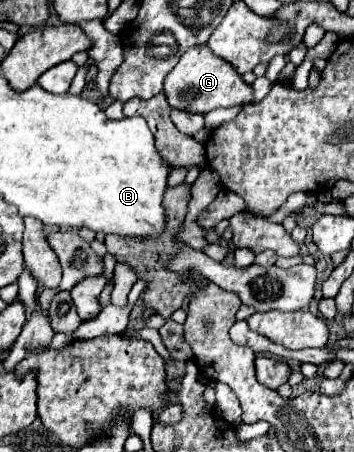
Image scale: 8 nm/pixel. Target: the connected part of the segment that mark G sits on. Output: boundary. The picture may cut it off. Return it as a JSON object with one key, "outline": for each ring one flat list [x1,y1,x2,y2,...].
{"outline":[[207,44,193,46,181,56,177,66,167,74,163,92,171,108,197,114,207,114,215,108,231,108,235,104,247,104,253,98,251,84,245,84,241,74,237,74,237,70,227,64,227,60,213,54]]}

